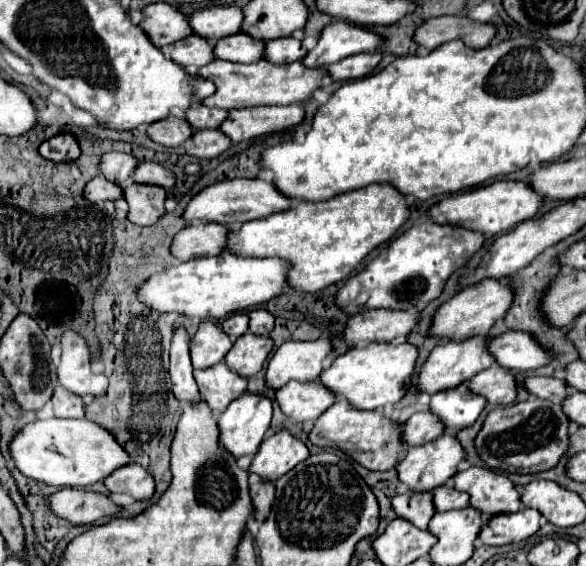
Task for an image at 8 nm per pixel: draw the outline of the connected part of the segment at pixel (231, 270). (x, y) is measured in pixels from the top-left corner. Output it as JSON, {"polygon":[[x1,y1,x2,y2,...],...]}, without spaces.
{"polygon":[[223,251,221,257,201,257,191,259,163,273,155,273,147,283,139,287,139,297,143,303,157,311,177,311,181,315,197,319,223,319,231,313,263,305,283,293,287,287,291,263,279,257,239,257,231,251]]}

